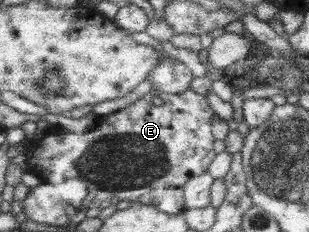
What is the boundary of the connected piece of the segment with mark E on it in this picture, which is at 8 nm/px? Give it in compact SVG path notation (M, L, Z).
M152 88L148 94L123 109L97 118L93 129L82 134L64 131L43 138L34 138L24 156L23 164L39 174L50 184L67 180L81 180L88 187L83 207L105 209L119 201L141 202L154 205L168 214L178 214L187 209L185 189L191 178L210 171L215 159L215 111L205 95L187 88L183 93L169 94Z

